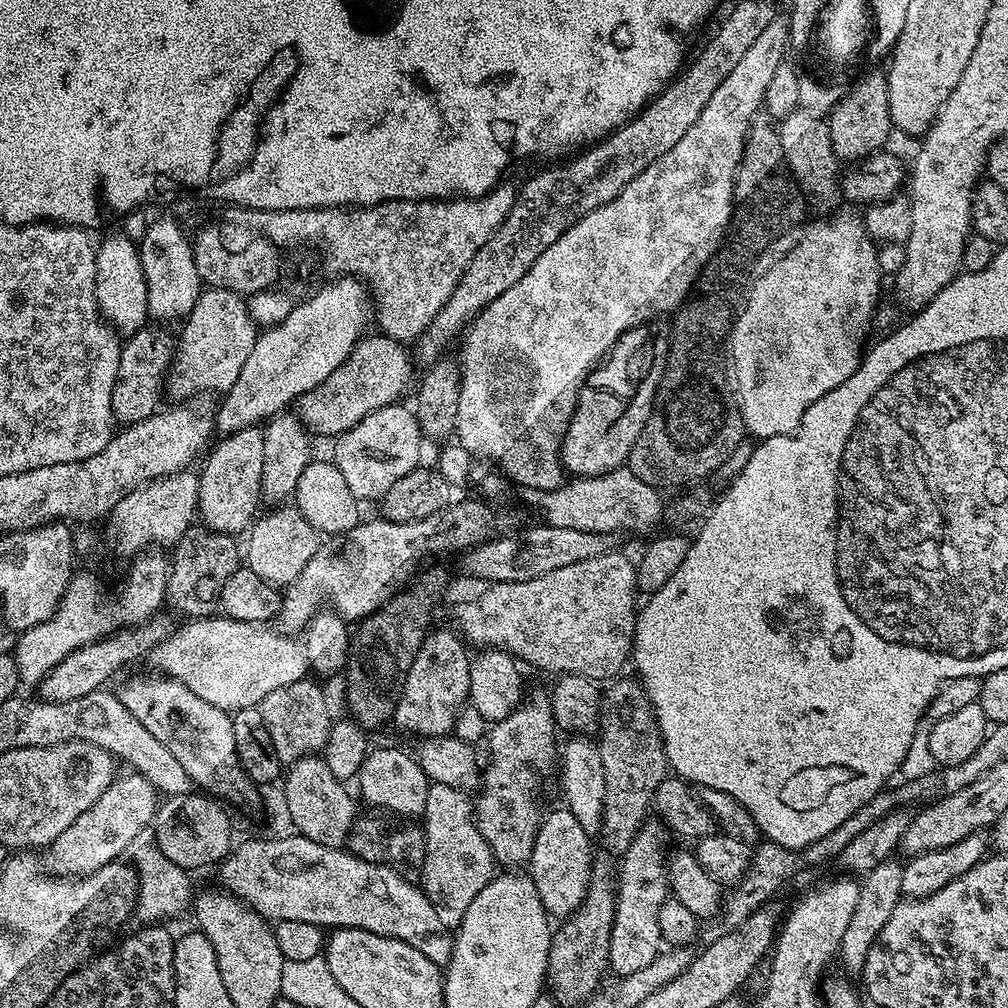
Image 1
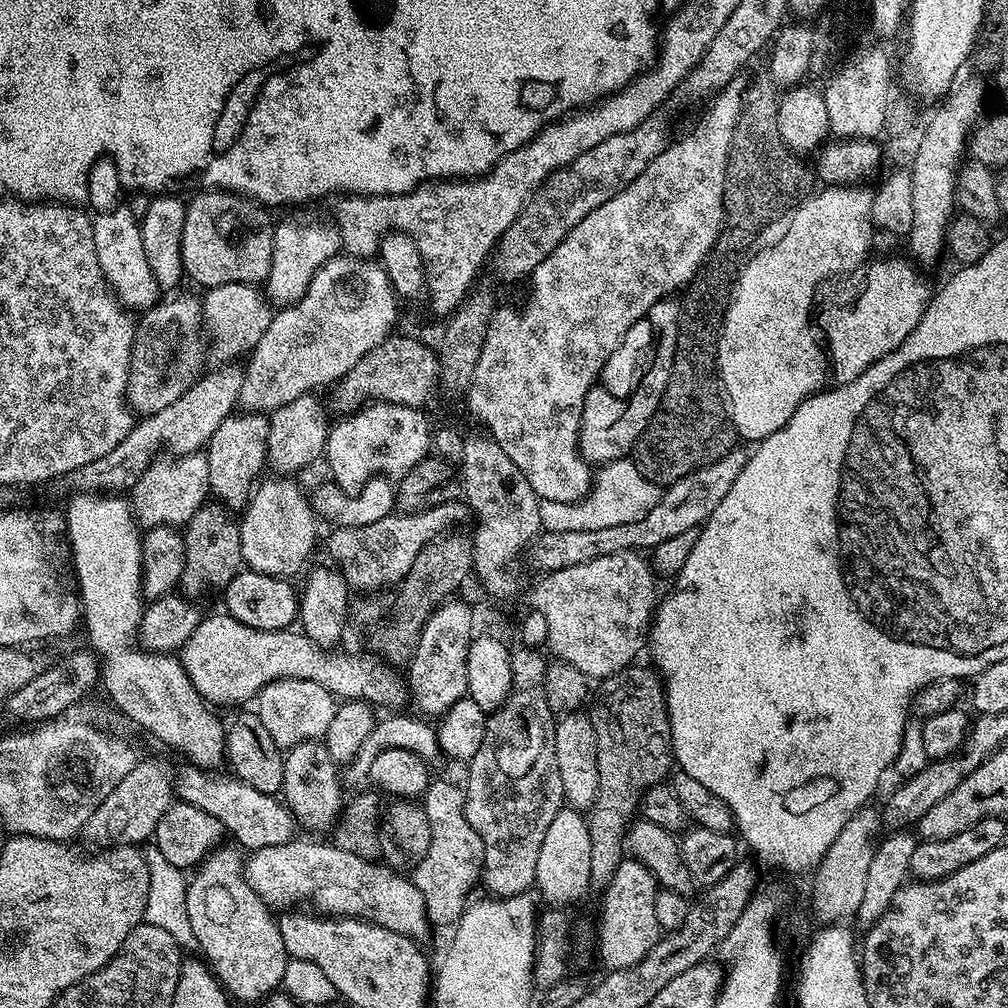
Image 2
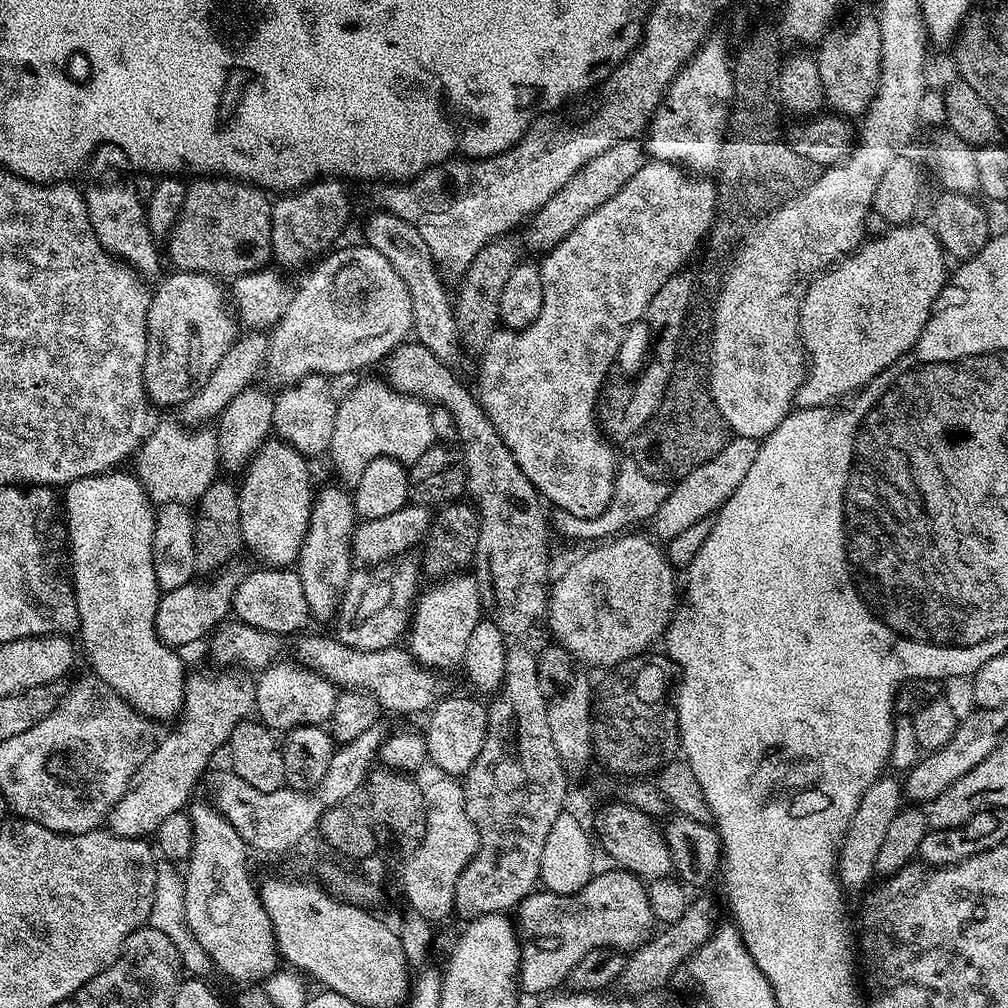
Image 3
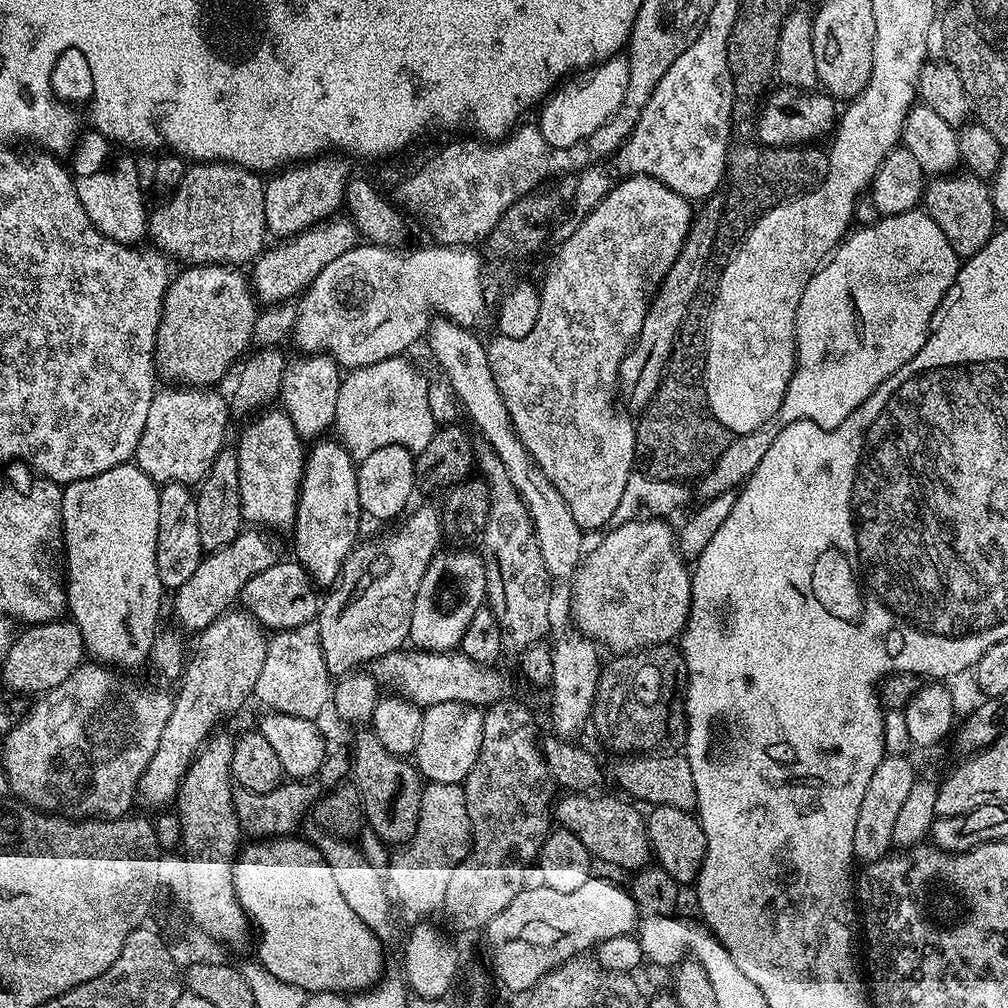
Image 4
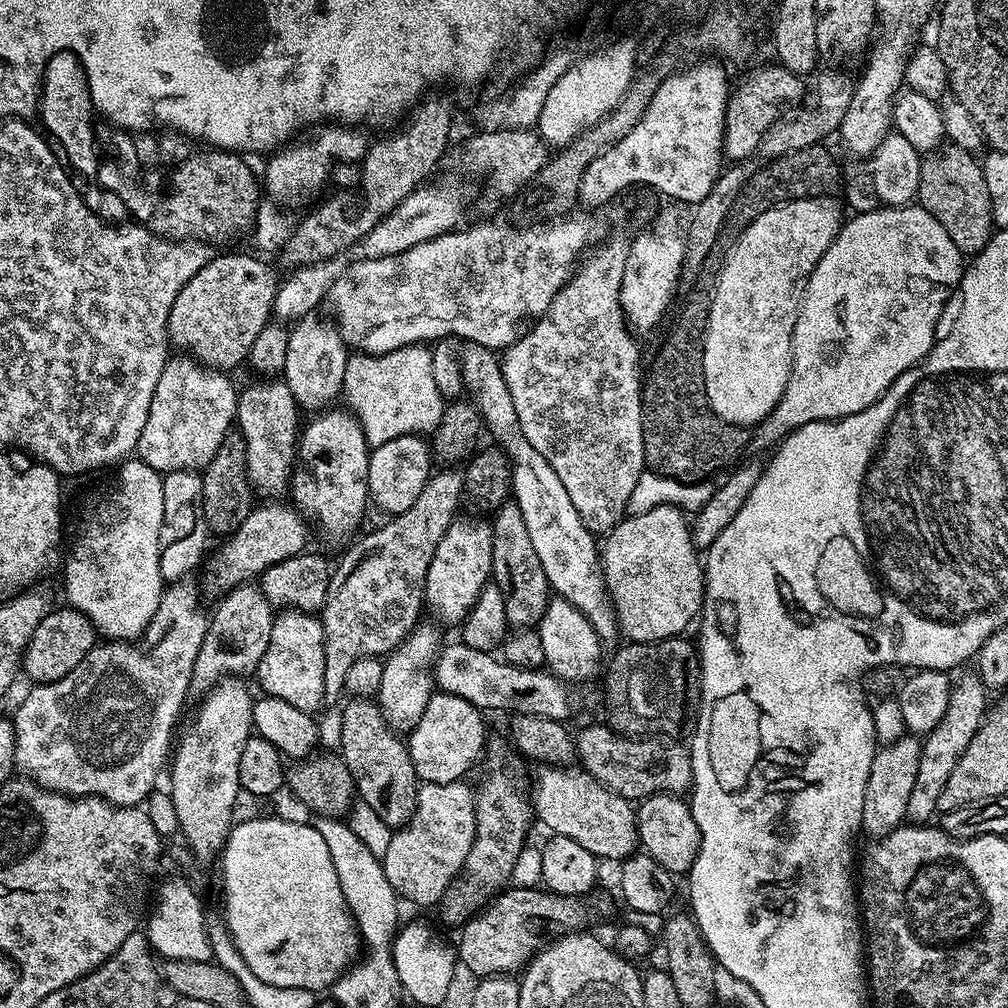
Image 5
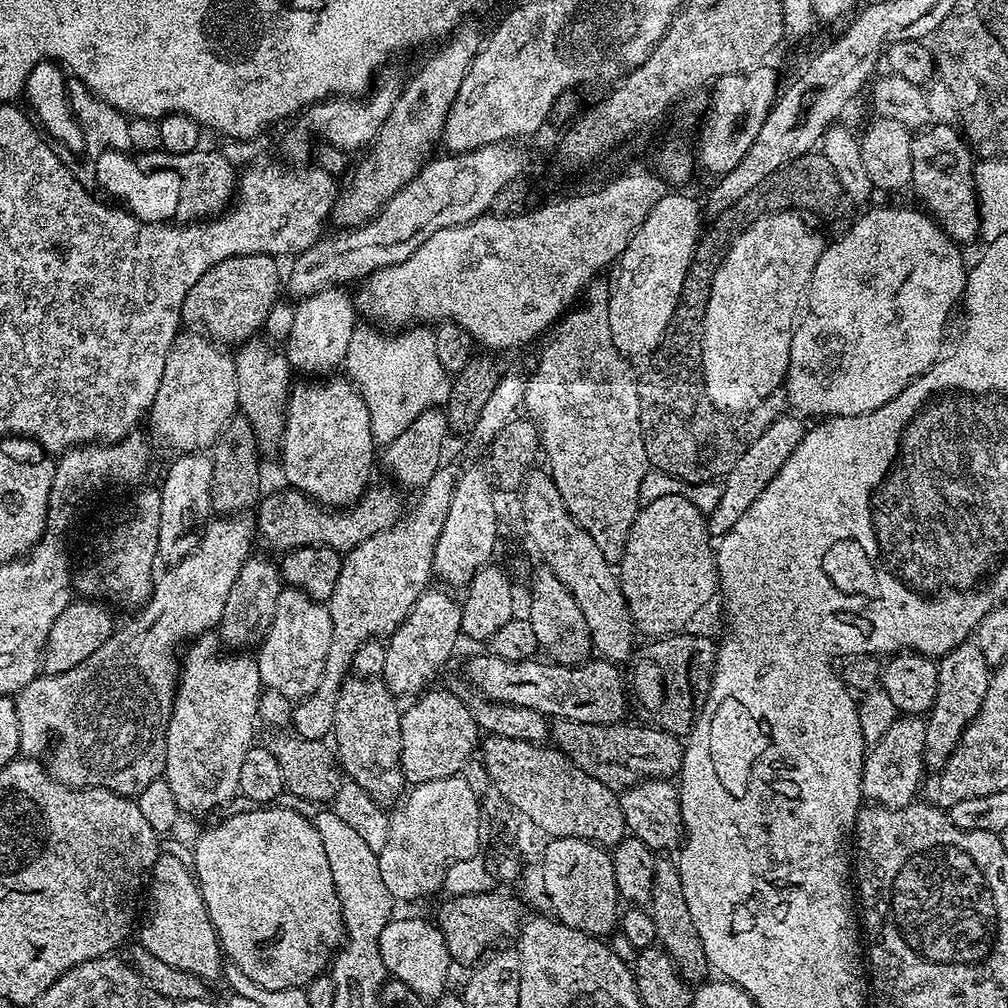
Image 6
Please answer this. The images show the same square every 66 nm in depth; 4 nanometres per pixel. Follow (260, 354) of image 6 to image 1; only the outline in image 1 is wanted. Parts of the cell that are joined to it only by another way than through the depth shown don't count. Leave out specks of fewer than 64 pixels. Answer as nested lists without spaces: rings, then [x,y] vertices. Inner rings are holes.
[[[295,506],[273,508],[276,508],[273,512],[265,511],[257,515],[247,533],[246,566],[266,584],[287,586],[294,582],[294,578],[298,578],[298,574],[302,574],[302,566],[306,566],[306,562],[314,558],[314,554],[320,549],[322,536],[314,530],[314,526],[310,526],[310,522],[306,522],[306,518]]]

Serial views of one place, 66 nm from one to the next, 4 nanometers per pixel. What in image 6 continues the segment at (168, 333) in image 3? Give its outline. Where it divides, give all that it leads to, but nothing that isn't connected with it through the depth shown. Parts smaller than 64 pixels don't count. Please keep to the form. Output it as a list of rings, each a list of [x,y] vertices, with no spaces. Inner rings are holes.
[[[262,254],[235,256],[226,258],[226,262],[218,262],[218,266],[206,270],[206,274],[202,274],[202,278],[198,278],[198,282],[194,282],[194,286],[190,286],[190,294],[186,294],[184,303],[183,319],[185,321],[197,320],[198,323],[204,324],[200,325],[203,331],[211,339],[224,346],[239,346],[245,340],[253,339],[263,329],[270,310],[275,306],[282,292],[282,268],[280,272],[280,268],[276,264],[279,264],[277,257]]]

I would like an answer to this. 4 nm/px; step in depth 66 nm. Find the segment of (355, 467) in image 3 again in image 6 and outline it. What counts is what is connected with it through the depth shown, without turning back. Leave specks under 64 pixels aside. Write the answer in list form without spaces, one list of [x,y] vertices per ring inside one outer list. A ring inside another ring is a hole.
[[[358,326],[354,330],[342,368],[359,390],[362,402],[366,402],[366,410],[370,410],[373,440],[377,445],[387,446],[414,418],[448,403],[453,377],[438,362],[431,327],[409,326],[399,334],[385,334],[379,327],[367,327]]]

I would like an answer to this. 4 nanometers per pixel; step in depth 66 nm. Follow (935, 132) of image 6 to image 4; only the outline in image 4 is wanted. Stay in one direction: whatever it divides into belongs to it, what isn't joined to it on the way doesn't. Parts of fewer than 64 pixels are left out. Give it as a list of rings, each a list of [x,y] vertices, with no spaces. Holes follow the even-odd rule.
[[[969,172],[942,174],[926,185],[922,202],[925,211],[934,218],[956,256],[965,260],[982,250],[995,232],[998,217],[992,202],[989,185]]]

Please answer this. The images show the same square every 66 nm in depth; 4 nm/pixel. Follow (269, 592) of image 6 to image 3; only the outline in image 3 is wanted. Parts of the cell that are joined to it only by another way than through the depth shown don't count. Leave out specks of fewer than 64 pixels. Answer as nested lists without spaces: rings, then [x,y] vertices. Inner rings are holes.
[[[244,670],[228,671],[232,672],[196,672],[185,679],[184,710],[175,725],[177,728],[165,740],[163,737],[152,749],[150,758],[146,758],[146,762],[138,766],[126,794],[122,794],[122,798],[108,813],[107,831],[116,836],[148,838],[156,833],[158,826],[162,826],[162,822],[166,822],[166,818],[170,818],[170,814],[185,811],[186,805],[193,799],[191,796],[196,783],[199,780],[201,783],[202,777],[209,771],[208,763],[211,762],[212,755],[219,748],[221,751],[227,745],[234,726],[238,726],[238,722],[249,719],[256,707],[256,680],[248,677],[251,675]]]

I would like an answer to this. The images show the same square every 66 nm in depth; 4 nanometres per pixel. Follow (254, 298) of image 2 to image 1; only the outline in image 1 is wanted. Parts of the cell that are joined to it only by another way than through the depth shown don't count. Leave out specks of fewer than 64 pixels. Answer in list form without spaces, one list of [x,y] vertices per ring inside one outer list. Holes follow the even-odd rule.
[[[205,287],[182,327],[166,377],[167,395],[169,392],[173,401],[188,402],[212,394],[208,392],[228,392],[238,382],[238,374],[242,374],[242,365],[250,358],[258,335],[258,326],[248,313],[247,299],[229,288]]]

